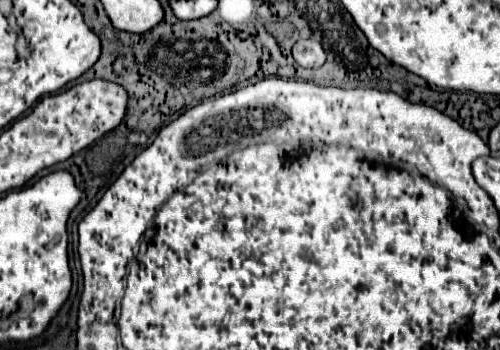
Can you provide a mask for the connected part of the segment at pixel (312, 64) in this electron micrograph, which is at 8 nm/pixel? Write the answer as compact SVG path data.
M299 40L293 46L293 58L303 68L321 68L325 64L327 52L317 40Z

